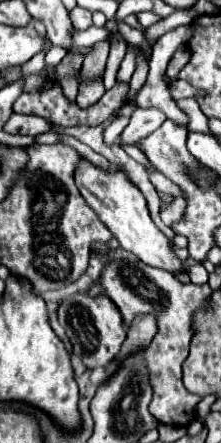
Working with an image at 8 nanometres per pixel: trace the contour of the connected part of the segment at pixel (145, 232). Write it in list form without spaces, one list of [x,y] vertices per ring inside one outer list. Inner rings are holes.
[[[81,160],[77,166],[77,172],[75,172],[75,180],[77,180],[77,188],[83,194],[85,202],[99,214],[99,218],[105,222],[105,226],[119,240],[121,248],[133,252],[147,266],[155,266],[155,268],[167,270],[171,274],[187,272],[183,262],[177,258],[175,250],[171,248],[171,240],[167,240],[161,234],[161,230],[153,224],[149,210],[147,210],[147,202],[145,202],[143,194],[139,192],[139,188],[135,188],[119,170],[113,174],[107,174],[107,172],[95,168],[91,162]]]

